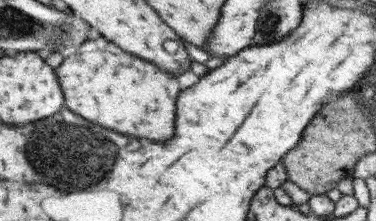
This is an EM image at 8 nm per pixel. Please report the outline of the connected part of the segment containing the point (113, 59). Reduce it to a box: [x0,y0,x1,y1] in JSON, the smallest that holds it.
[55,36,181,141]

